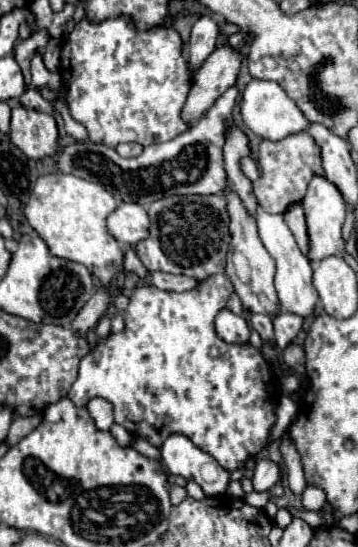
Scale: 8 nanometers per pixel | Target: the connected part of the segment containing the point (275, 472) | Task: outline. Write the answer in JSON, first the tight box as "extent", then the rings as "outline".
{"extent":[252,458,280,492],"outline":[[[270,458],[256,462],[254,476],[252,476],[254,490],[258,490],[258,492],[270,490],[272,486],[276,486],[278,480],[280,480],[280,466],[276,462],[272,462]]]}

